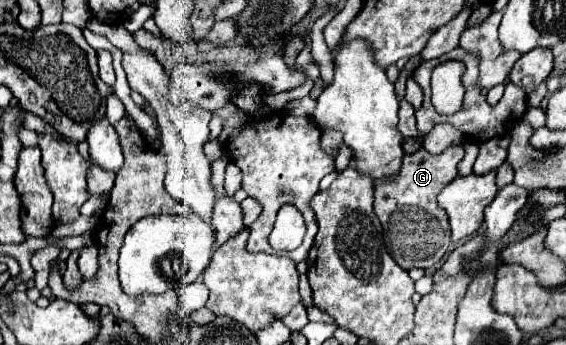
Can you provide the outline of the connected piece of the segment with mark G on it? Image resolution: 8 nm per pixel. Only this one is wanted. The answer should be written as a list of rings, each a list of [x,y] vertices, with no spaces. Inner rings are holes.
[[[450,146],[442,154],[430,154],[418,150],[404,156],[402,168],[394,180],[374,182],[374,212],[382,222],[384,240],[390,256],[404,268],[432,268],[448,252],[450,246],[450,226],[448,214],[436,202],[444,186],[448,186],[458,176],[458,162],[464,158],[462,146]]]

